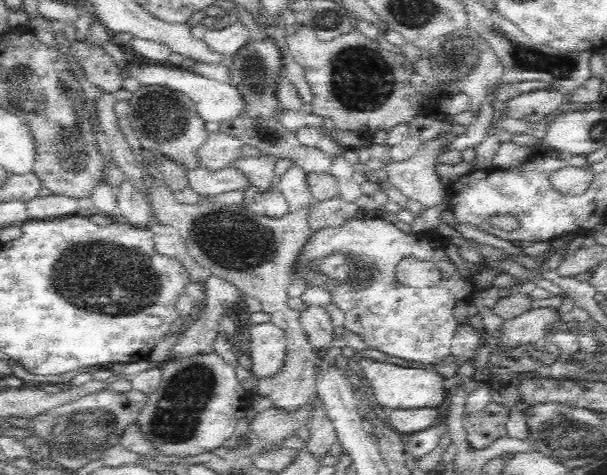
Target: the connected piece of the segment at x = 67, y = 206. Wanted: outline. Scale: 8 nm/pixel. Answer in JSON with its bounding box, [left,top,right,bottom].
[26,194,80,218]

